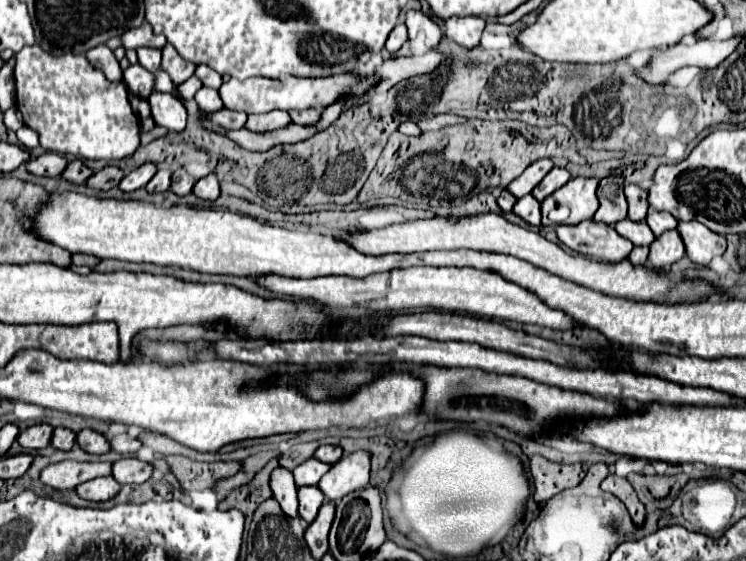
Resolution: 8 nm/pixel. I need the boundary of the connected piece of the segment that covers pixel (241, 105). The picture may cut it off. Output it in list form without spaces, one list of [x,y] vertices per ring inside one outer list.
[[[332,75],[332,77],[320,77],[320,79],[298,79],[298,77],[288,77],[286,81],[278,79],[266,79],[266,77],[252,77],[246,81],[240,79],[228,79],[220,87],[220,99],[224,105],[232,111],[244,111],[244,113],[268,113],[272,109],[306,109],[306,107],[316,107],[322,109],[330,103],[334,103],[338,97],[346,95],[362,95],[364,91],[370,89],[370,85],[376,83],[376,77],[372,75]]]

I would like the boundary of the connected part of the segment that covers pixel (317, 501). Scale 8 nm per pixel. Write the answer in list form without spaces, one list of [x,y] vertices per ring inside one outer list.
[[[300,487],[298,489],[298,501],[300,501],[300,517],[306,521],[306,523],[312,523],[320,505],[324,503],[324,495],[318,487]]]

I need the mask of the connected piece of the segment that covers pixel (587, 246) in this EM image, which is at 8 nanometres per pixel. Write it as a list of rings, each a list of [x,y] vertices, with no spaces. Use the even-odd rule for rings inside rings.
[[[580,221],[576,225],[558,225],[558,239],[572,251],[582,255],[594,255],[604,261],[620,261],[626,259],[632,251],[632,243],[620,237],[614,225],[596,223],[596,221]]]

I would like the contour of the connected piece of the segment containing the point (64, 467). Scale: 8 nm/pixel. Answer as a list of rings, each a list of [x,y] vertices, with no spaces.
[[[60,461],[54,465],[48,465],[42,475],[40,481],[64,491],[64,489],[76,489],[80,483],[86,483],[94,477],[104,477],[110,475],[112,471],[112,463],[90,463],[90,461]]]

